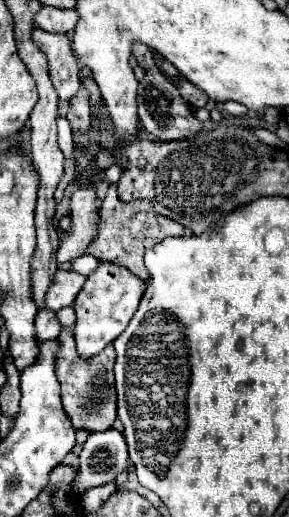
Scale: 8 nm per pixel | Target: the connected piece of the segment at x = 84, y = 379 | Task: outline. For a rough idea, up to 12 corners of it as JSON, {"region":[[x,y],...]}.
{"region":[[72,330],[58,336],[62,406],[74,430],[116,420],[114,348],[80,358]]}

